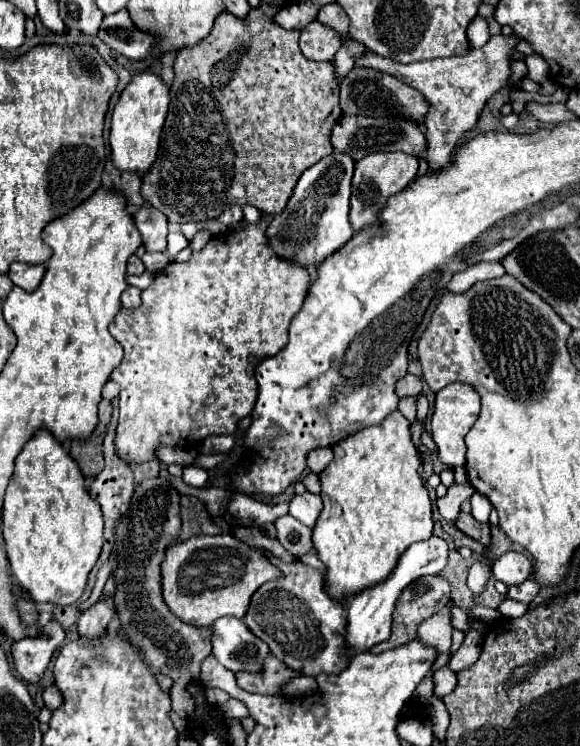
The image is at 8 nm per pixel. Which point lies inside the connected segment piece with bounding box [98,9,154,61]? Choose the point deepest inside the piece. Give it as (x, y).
(118, 32)

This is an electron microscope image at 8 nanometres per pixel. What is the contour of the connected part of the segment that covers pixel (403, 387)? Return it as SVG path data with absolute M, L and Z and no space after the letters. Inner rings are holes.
M407 374L396 383L395 391L399 398L418 395L422 392L423 384L420 378Z

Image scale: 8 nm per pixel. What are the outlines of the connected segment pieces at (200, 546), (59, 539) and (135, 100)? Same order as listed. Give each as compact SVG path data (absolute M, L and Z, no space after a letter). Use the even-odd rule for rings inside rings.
M230 533L198 535L166 549L164 601L180 621L210 627L216 619L226 615L242 619L254 591L280 577L282 571L270 563L266 549L252 549Z
M48 431L34 435L16 457L16 471L4 495L2 535L12 577L34 603L72 605L82 597L88 573L98 561L102 549L102 511L84 489L80 467Z
M154 73L134 75L126 89L120 93L120 99L112 113L112 131L110 131L110 153L112 163L120 171L132 173L148 173L152 163L156 161L160 131L168 113L170 91L162 83L162 79Z

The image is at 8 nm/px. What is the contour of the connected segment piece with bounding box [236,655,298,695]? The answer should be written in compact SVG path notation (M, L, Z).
M270 655L262 667L260 673L248 673L240 671L236 673L236 681L242 689L250 693L262 693L262 695L276 695L280 691L280 685L286 683L288 679L296 677L298 673L286 667L280 659Z

